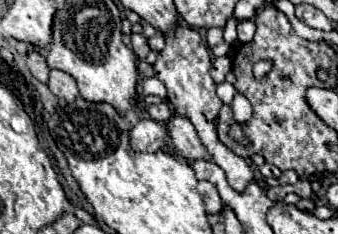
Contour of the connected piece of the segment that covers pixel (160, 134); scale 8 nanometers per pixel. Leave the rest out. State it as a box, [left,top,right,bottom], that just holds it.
[130,120,166,152]

